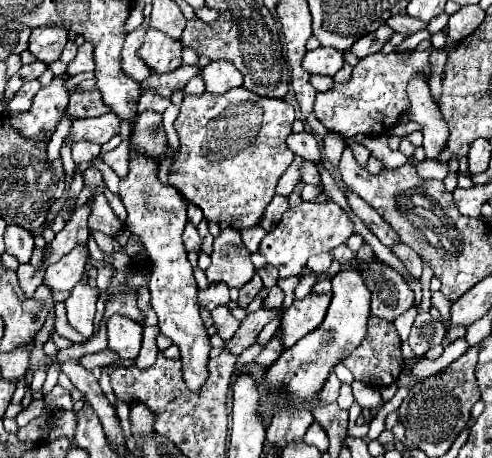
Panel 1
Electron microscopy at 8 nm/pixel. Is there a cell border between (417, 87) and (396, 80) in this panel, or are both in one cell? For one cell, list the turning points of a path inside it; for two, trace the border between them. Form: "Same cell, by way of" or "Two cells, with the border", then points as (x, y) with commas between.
Two cells, with the border (406, 113), (409, 108), (406, 86), (410, 78), (414, 74), (420, 73), (428, 79)

